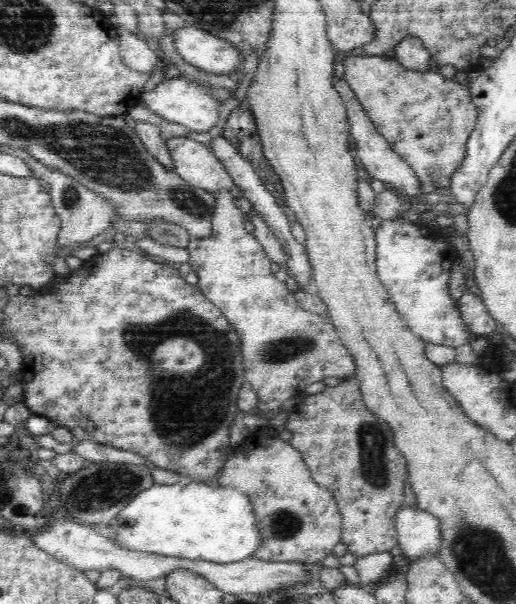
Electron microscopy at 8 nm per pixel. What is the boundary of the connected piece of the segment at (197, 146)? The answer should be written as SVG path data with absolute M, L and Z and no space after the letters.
M173 137L166 140L172 155L174 171L189 185L213 193L228 190L236 199L244 196L221 161L209 146L188 137Z

